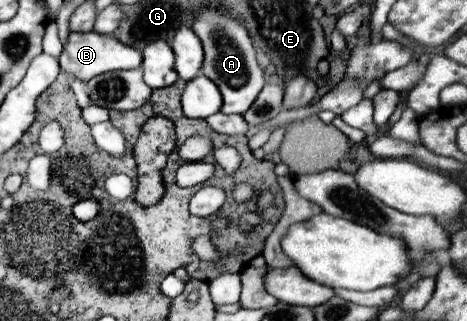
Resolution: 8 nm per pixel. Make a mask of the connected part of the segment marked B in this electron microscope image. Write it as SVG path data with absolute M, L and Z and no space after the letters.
M72 32L68 38L68 44L64 46L64 52L60 54L60 68L66 74L70 74L70 78L78 78L84 82L104 72L132 70L132 68L138 68L140 64L142 64L142 54L136 48L122 44L114 36L106 36L98 32Z

